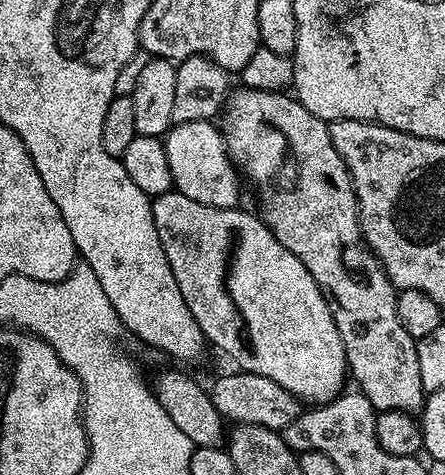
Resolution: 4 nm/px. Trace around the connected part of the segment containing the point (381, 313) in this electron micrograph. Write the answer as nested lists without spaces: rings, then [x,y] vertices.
[[[240,86],[238,90],[230,92],[221,112],[221,120],[223,119],[221,130],[227,144],[227,153],[231,156],[231,162],[235,164],[236,168],[244,176],[247,174],[255,182],[255,187],[259,190],[259,199],[263,202],[263,211],[261,210],[263,222],[275,234],[277,241],[281,241],[281,245],[285,245],[285,249],[289,249],[289,253],[293,253],[293,257],[297,257],[297,261],[301,261],[301,265],[305,265],[305,269],[309,269],[313,281],[317,281],[317,285],[329,305],[329,313],[333,317],[333,325],[337,325],[337,333],[341,337],[341,345],[345,349],[349,375],[353,383],[355,379],[356,384],[354,383],[354,386],[358,388],[378,412],[420,412],[425,402],[425,392],[421,385],[421,365],[417,361],[417,340],[407,332],[405,325],[401,325],[401,317],[397,317],[397,301],[395,300],[397,289],[389,281],[389,277],[385,273],[385,269],[380,265],[378,257],[367,248],[367,243],[363,239],[363,230],[359,228],[359,202],[355,196],[351,174],[345,165],[345,161],[341,161],[341,153],[337,153],[337,149],[333,149],[333,137],[329,137],[329,129],[327,128],[328,120],[309,113],[309,109],[305,109],[305,105],[301,105],[294,94],[282,91],[258,91],[252,87],[245,86]]]

